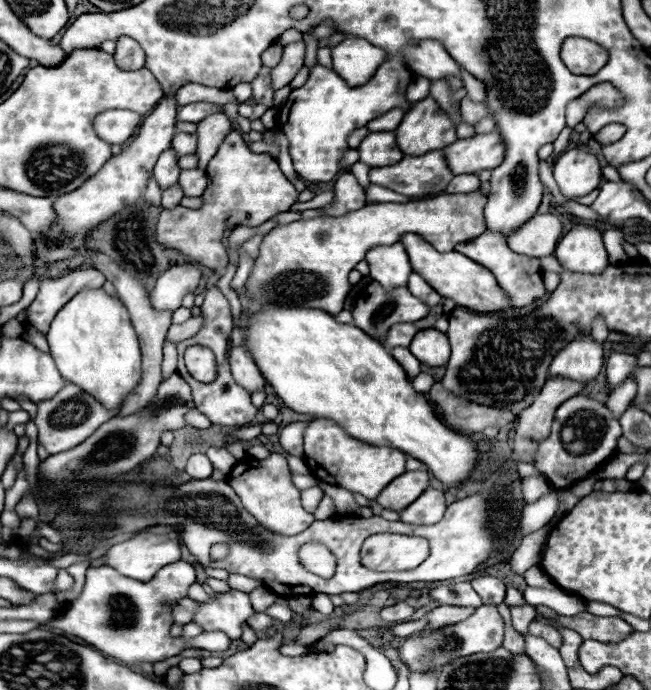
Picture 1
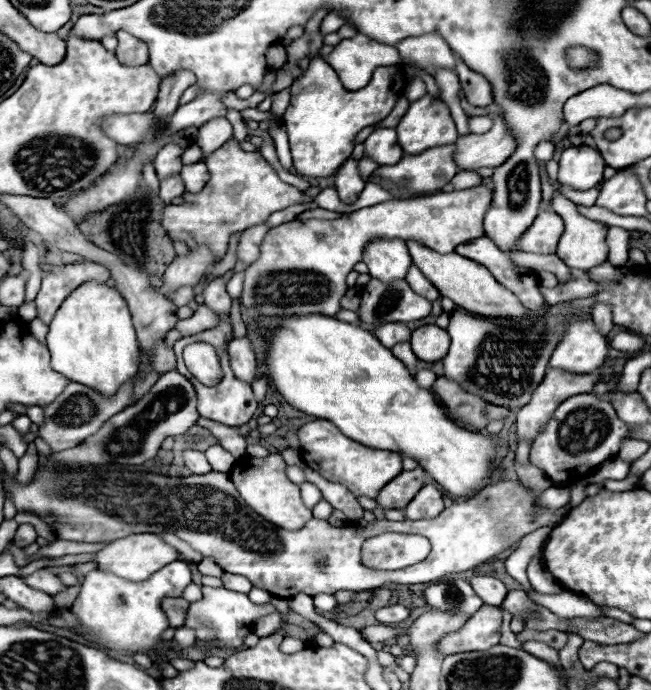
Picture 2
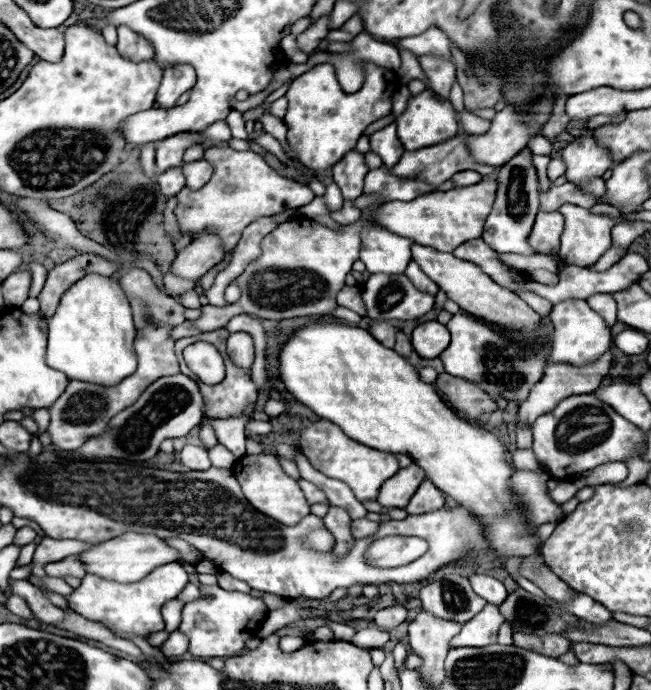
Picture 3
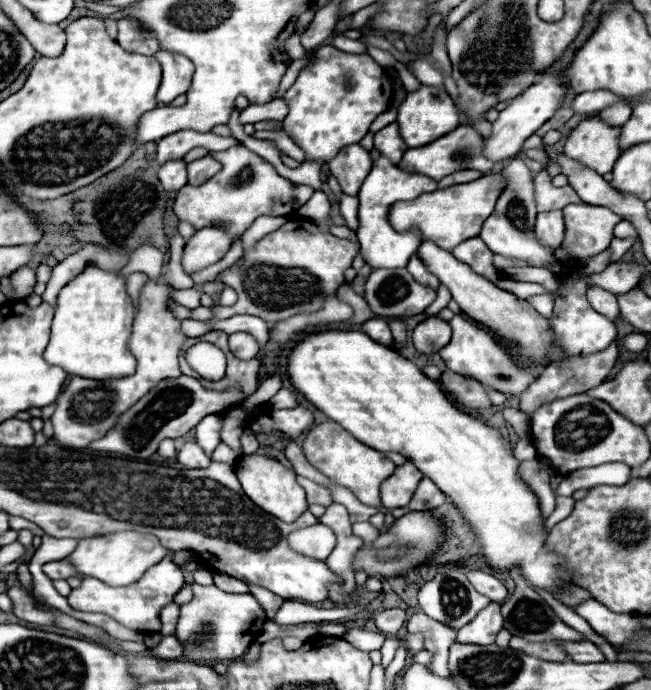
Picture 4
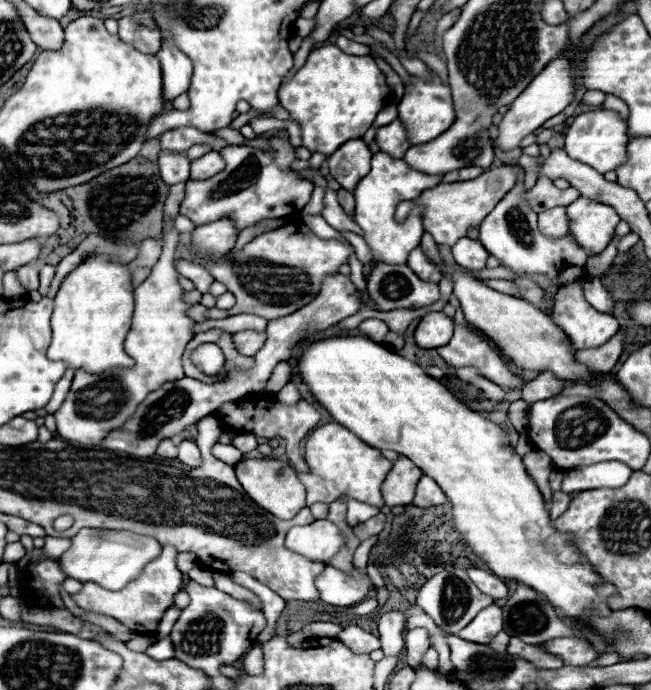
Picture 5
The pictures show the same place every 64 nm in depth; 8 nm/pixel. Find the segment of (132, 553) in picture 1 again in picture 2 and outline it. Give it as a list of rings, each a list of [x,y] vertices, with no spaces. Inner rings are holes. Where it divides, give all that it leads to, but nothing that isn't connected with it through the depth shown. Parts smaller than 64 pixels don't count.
[[[130,534],[130,536],[124,536],[120,540],[110,542],[100,552],[96,552],[94,562],[98,564],[98,570],[108,570],[120,578],[140,582],[144,578],[150,578],[156,570],[160,570],[168,562],[178,560],[178,556],[180,556],[178,550],[168,546],[158,534]]]

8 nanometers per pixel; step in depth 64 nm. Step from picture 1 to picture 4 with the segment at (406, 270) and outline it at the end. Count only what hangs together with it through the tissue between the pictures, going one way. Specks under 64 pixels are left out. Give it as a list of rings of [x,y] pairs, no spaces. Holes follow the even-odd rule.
[[[380,158],[378,162],[374,162],[370,174],[366,176],[358,198],[360,198],[360,210],[358,210],[358,242],[360,242],[360,254],[364,258],[364,262],[372,268],[406,268],[408,258],[416,252],[416,248],[420,246],[420,234],[416,232],[396,232],[392,230],[390,222],[388,222],[388,208],[392,206],[392,202],[398,200],[414,200],[424,192],[434,192],[436,190],[436,182],[432,178],[420,176],[420,174],[408,174],[404,170],[400,170],[396,164],[390,164],[386,158]]]

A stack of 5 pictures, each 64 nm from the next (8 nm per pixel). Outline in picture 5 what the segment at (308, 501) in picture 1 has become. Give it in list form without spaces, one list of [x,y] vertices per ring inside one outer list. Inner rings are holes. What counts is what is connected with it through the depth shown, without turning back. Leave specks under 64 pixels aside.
[[[330,422],[330,424],[318,426],[316,430],[312,430],[306,440],[304,458],[312,468],[310,474],[300,474],[300,482],[308,490],[308,506],[316,502],[330,504],[338,500],[340,494],[350,494],[352,498],[364,504],[370,504],[370,506],[378,506],[378,508],[384,506],[380,484],[392,470],[392,462],[386,460],[380,454],[380,450],[364,444],[358,436],[354,436],[344,426]]]

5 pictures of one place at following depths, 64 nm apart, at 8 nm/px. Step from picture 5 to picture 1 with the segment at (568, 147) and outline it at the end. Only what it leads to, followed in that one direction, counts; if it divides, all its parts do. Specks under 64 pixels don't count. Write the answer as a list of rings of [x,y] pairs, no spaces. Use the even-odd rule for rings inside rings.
[[[566,150],[554,162],[554,180],[566,200],[580,198],[598,188],[600,176],[596,156],[586,150]]]

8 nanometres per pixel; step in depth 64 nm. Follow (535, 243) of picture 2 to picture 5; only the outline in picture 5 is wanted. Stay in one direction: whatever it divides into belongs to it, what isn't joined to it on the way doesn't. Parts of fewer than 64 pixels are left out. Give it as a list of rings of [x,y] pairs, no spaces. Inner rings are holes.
[[[556,206],[552,210],[538,214],[540,232],[546,238],[564,238],[568,234],[568,216],[564,206]]]

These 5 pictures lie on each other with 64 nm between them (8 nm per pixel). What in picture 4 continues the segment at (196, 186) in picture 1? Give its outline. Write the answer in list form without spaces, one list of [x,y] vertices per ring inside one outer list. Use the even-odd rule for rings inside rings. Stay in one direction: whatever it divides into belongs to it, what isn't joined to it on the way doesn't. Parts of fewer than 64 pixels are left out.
[[[204,156],[200,160],[194,160],[194,162],[190,162],[186,166],[186,170],[188,170],[188,184],[200,186],[208,178],[212,178],[212,174],[216,174],[220,168],[222,168],[220,162],[216,162],[212,156]]]

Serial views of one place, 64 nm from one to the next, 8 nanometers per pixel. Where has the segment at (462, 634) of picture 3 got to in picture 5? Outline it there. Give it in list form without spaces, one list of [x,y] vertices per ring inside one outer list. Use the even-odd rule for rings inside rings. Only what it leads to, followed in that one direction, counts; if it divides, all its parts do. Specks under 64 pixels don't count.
[[[492,604],[484,608],[464,630],[460,630],[460,638],[476,644],[490,644],[492,638],[502,630],[502,608]]]

